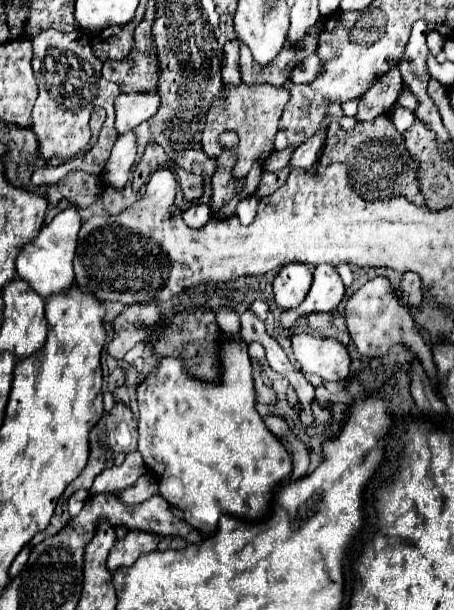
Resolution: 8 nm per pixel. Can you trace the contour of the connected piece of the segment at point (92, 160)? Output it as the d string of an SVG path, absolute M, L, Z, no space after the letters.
M49 29L49 31L43 31L43 33L39 33L35 39L33 39L33 71L35 71L35 79L37 79L37 85L39 85L39 97L37 97L37 101L35 101L35 109L33 109L33 133L37 135L37 139L39 139L39 151L41 151L41 157L45 159L45 161L49 161L53 155L59 155L59 157L65 157L65 159L71 159L71 141L73 141L73 131L75 131L75 125L85 125L87 121L89 121L89 115L91 115L91 111L95 109L95 107L103 107L105 111L107 111L107 123L103 125L103 129L101 129L101 135L99 135L99 141L93 145L93 149L87 153L87 155L83 155L83 157L79 157L79 159L71 159L71 161L67 161L65 163L65 171L35 171L33 173L33 183L35 185L45 185L45 183L55 183L57 179L61 179L65 173L69 173L69 171L73 171L73 169L79 169L79 171L85 171L85 173L91 173L91 175L101 175L101 171L103 171L103 167L105 167L105 163L107 163L107 159L109 159L109 153L111 153L111 147L113 147L113 143L115 143L115 139L117 139L117 129L115 129L115 125L113 125L113 121L115 121L115 113L113 113L113 101L115 101L115 97L121 93L121 89L119 89L119 85L115 85L115 83L109 83L109 81L105 81L103 77L101 77L101 61L99 61L99 57L93 53L93 37L89 35L89 33L83 33L81 29L77 29L77 31L73 31L73 33L67 33L67 35L63 35L63 33L59 33L59 31L53 31L53 29Z

